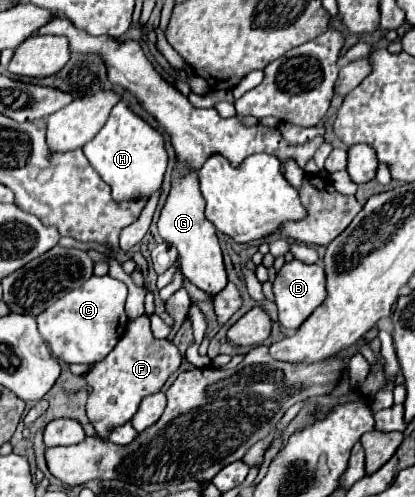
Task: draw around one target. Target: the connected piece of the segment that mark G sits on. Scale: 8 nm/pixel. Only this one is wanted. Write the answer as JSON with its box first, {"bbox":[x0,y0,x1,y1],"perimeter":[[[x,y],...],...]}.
{"bbox":[158,169,228,297],"perimeter":[[[174,169],[172,191],[166,199],[162,213],[160,213],[158,231],[160,231],[162,239],[170,241],[178,249],[182,275],[192,285],[196,285],[200,291],[204,291],[212,297],[218,295],[226,287],[228,279],[226,279],[226,271],[224,271],[224,263],[222,263],[222,251],[218,245],[214,225],[204,217],[204,199],[202,199],[202,193],[198,189],[196,173],[188,173],[186,177],[178,179],[176,169]]]}

